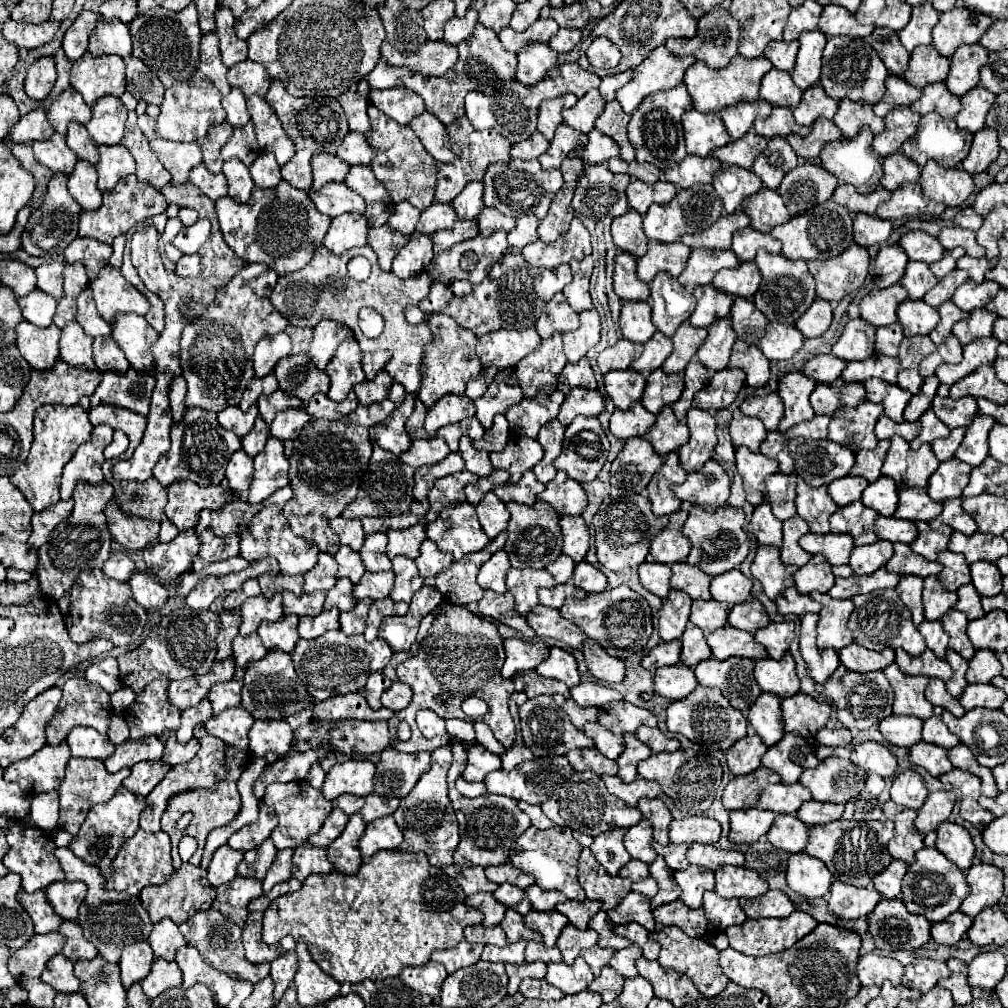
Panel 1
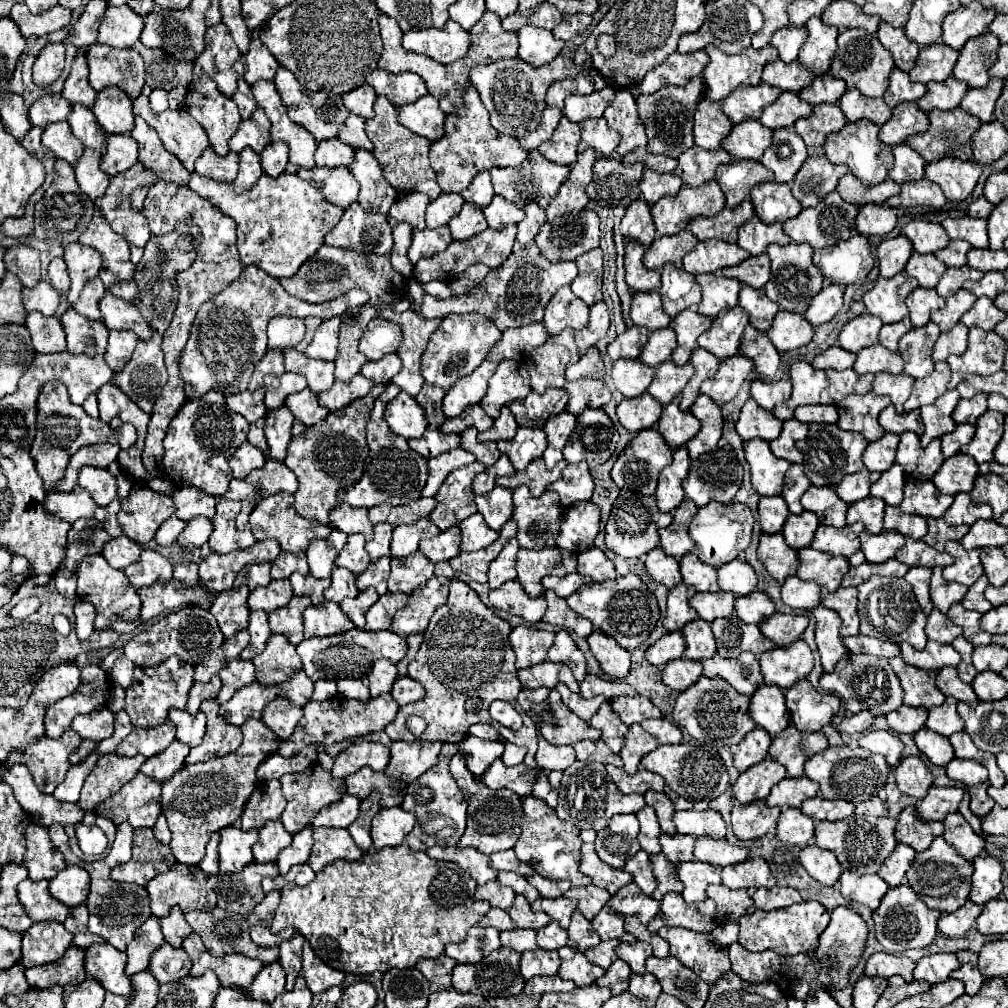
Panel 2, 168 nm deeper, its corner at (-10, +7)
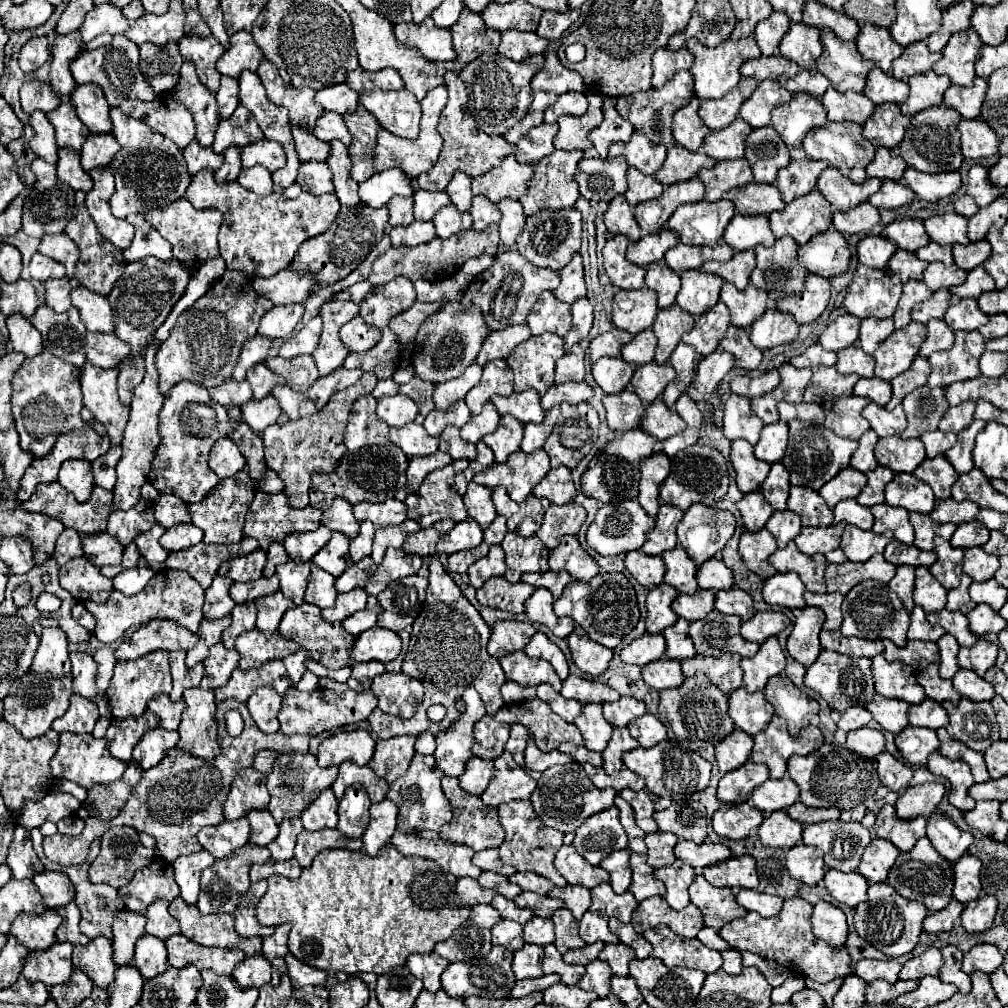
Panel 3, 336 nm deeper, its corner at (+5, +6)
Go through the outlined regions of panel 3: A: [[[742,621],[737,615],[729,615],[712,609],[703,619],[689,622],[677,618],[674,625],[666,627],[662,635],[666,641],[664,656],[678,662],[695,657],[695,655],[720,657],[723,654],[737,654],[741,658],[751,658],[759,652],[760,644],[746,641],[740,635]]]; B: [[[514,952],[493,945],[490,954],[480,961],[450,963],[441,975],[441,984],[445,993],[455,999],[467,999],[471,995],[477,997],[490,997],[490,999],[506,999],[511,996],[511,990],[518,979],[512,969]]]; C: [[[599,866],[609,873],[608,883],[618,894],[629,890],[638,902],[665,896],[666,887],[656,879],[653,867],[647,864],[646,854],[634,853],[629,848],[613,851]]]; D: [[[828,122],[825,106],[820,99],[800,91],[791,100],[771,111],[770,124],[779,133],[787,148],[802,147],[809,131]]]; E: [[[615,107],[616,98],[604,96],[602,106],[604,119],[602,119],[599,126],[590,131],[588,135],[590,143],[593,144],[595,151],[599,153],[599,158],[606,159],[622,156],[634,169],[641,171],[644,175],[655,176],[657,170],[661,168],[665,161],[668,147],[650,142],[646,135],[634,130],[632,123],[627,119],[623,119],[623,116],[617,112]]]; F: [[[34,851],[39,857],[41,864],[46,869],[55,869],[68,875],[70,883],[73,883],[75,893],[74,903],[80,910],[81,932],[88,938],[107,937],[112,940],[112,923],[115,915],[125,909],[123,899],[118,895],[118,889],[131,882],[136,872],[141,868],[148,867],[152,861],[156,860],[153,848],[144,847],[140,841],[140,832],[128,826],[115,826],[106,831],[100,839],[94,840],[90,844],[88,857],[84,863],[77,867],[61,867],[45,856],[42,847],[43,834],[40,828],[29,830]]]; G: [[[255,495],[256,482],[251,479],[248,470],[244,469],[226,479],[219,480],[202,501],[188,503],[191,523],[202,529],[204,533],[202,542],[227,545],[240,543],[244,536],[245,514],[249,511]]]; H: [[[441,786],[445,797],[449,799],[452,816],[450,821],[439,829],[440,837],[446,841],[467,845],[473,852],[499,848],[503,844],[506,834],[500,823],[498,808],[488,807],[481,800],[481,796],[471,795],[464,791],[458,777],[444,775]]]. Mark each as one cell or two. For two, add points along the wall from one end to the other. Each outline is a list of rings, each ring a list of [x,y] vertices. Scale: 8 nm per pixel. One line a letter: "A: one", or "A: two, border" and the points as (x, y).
A: two, border (690, 622), (687, 627), (688, 635), (698, 653)
B: one
C: two, border (632, 852), (629, 855), (631, 870), (629, 889)
D: one
E: two, border (634, 130), (627, 141), (615, 141), (610, 145), (607, 152), (608, 157)
F: two, border (100, 839), (99, 851), (88, 865), (87, 877), (93, 883), (106, 883), (117, 890)
G: one
H: one

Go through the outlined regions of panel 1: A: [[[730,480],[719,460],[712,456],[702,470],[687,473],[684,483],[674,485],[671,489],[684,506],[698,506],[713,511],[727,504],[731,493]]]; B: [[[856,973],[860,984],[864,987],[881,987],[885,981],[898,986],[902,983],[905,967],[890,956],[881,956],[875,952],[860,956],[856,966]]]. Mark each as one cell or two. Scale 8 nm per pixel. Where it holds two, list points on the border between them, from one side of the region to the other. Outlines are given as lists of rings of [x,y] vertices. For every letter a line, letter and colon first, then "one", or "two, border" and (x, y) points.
A: one
B: one

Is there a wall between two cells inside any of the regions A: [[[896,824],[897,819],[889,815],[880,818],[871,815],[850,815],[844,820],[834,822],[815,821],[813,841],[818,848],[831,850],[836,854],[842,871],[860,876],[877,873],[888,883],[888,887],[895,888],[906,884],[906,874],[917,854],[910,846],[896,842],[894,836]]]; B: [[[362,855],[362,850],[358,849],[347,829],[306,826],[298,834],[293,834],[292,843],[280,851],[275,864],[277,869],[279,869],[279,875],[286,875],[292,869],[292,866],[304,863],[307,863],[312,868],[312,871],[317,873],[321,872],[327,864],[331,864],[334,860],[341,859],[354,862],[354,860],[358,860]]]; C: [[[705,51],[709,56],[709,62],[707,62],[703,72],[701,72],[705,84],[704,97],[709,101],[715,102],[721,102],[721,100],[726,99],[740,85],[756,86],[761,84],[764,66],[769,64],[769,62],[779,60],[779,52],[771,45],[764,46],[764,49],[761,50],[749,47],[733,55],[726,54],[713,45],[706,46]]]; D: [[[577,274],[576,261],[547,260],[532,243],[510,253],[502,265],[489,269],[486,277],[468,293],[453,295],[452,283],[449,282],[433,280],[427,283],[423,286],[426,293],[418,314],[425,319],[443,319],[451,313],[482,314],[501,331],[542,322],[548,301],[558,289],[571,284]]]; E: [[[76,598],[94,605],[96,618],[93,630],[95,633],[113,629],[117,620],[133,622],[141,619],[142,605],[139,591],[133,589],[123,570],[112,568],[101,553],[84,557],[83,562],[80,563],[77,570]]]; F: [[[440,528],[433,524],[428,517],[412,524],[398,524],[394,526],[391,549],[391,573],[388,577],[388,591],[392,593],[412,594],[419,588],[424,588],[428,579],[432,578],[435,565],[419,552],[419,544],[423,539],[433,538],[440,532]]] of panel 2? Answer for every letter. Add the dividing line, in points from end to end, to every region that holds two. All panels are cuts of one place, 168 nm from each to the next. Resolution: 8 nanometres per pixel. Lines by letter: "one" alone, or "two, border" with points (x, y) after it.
A: two, border (897, 843), (891, 854), (881, 864), (877, 873)
B: two, border (313, 828), (311, 833), (312, 844), (307, 862)
C: one
D: two, border (426, 293), (436, 298), (446, 298), (452, 295)
E: one
F: two, border (418, 551), (403, 557), (391, 557)

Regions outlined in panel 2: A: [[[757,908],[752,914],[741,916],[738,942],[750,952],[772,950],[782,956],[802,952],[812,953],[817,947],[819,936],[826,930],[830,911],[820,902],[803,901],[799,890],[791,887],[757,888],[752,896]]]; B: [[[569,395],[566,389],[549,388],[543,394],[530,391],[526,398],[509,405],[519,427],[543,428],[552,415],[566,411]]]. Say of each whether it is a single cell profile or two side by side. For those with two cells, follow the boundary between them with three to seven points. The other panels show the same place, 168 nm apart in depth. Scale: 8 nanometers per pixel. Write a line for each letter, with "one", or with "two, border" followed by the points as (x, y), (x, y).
A: two, border (803, 901), (775, 910), (757, 909)
B: one

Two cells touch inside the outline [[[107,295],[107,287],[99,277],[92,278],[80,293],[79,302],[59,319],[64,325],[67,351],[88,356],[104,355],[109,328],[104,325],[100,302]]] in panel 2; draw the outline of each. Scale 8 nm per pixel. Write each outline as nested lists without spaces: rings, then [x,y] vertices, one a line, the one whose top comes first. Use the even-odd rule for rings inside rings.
[[[92,278],[82,289],[79,302],[76,302],[73,309],[86,318],[103,321],[100,302],[105,295],[107,295],[107,287],[104,286],[102,279]]]
[[[74,309],[66,310],[59,319],[64,325],[68,352],[88,356],[106,353],[109,328],[103,321],[86,318]]]

